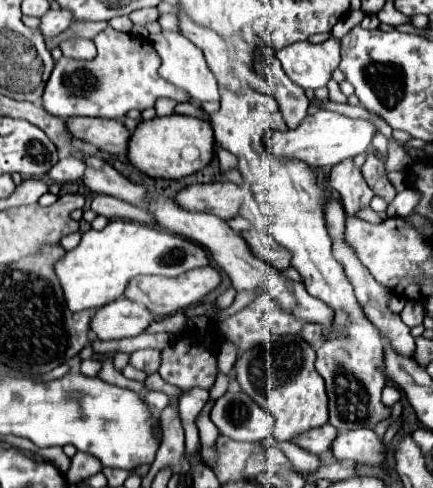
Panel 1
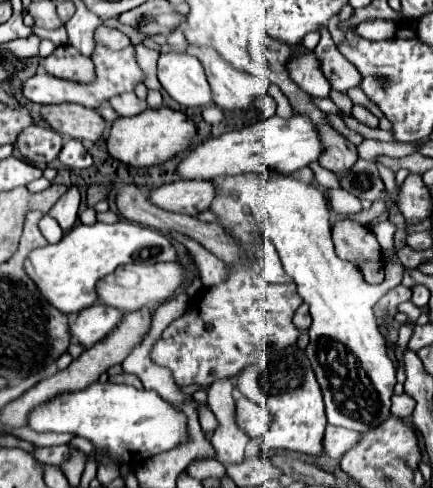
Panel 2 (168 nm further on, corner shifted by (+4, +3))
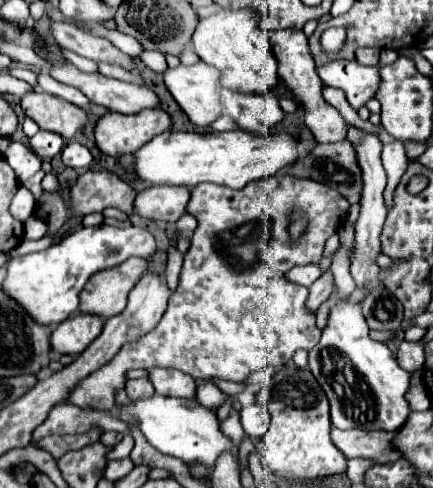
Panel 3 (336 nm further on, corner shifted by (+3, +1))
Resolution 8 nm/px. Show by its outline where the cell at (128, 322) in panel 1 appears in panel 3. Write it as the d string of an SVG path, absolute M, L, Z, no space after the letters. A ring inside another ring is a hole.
M78 312L54 328L52 338L50 338L52 350L60 354L78 356L102 332L102 326L104 326L104 318L96 314Z

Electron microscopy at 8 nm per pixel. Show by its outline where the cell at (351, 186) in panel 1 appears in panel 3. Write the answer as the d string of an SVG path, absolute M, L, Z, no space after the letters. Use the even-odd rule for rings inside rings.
M278 30L268 32L270 46L274 56L278 58L278 78L286 84L286 88L292 92L298 106L304 108L304 124L310 128L318 144L334 144L346 140L346 122L340 116L338 110L334 110L330 104L322 98L322 80L316 74L314 58L308 48L308 38L300 30Z

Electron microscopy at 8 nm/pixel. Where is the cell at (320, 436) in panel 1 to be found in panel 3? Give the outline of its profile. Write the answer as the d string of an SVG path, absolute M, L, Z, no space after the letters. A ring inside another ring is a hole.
M332 430L334 446L346 458L372 458L376 464L398 460L398 452L392 450L394 432L382 430Z

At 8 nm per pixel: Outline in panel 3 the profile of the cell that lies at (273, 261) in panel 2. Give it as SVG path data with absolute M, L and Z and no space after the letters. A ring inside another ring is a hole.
M306 264L306 266L294 266L290 272L286 272L286 278L292 280L294 284L302 284L302 286L310 286L314 280L318 280L322 276L322 270L318 264Z

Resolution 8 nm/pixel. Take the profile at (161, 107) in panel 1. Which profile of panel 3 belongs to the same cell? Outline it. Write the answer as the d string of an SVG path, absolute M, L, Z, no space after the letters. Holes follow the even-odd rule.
M146 50L146 52L142 52L142 54L140 54L140 60L142 60L152 72L162 74L162 72L166 70L166 58L164 58L164 54L158 52L158 50Z

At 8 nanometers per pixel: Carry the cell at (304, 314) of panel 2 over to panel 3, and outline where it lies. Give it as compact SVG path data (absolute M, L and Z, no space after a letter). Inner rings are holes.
M330 270L328 272L324 272L322 274L322 278L318 278L312 286L310 286L310 296L308 296L308 312L312 312L312 314L316 314L316 310L320 308L320 304L322 302L326 302L328 300L328 296L330 296L330 282L332 282L334 278L332 278L332 274L330 274Z

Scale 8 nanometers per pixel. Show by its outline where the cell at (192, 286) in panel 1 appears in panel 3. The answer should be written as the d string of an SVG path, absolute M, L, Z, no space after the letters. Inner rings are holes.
M128 258L120 266L94 274L80 294L80 312L100 314L102 318L118 316L126 308L128 292L144 272L148 272L148 260Z

